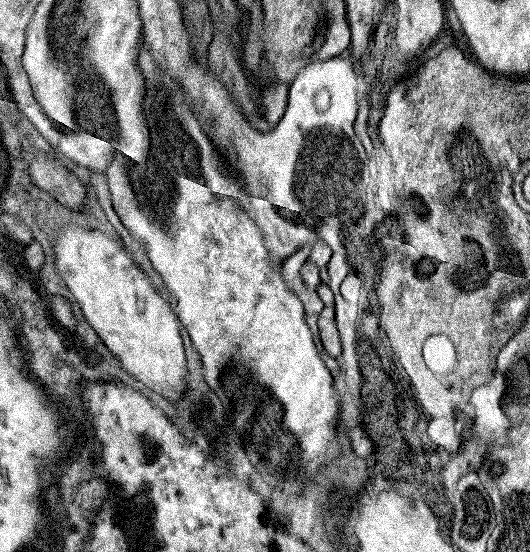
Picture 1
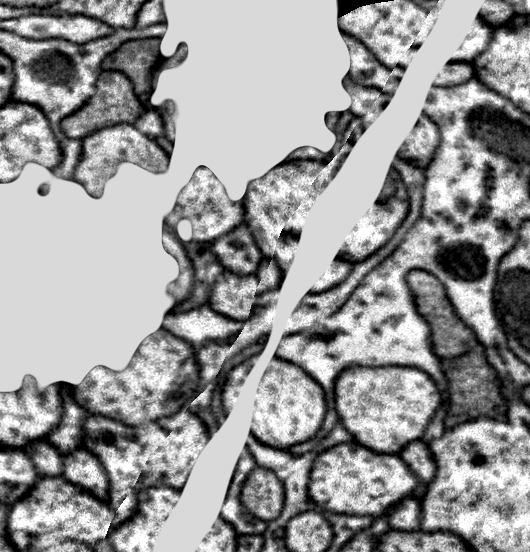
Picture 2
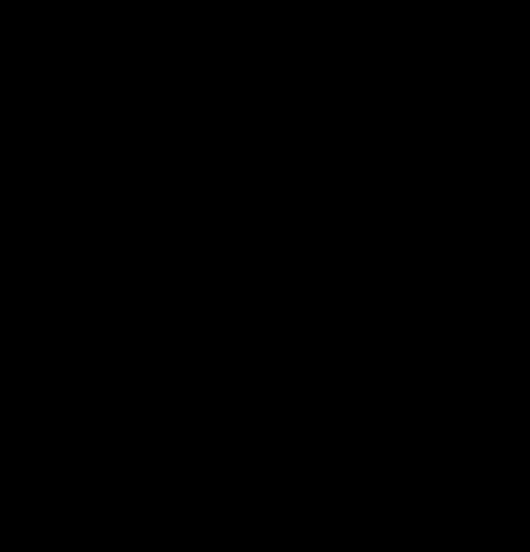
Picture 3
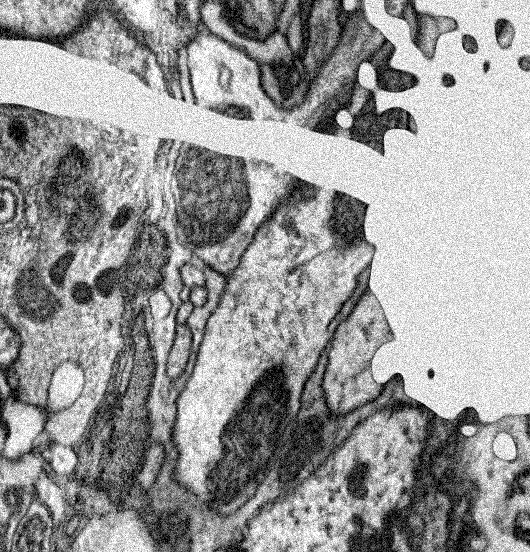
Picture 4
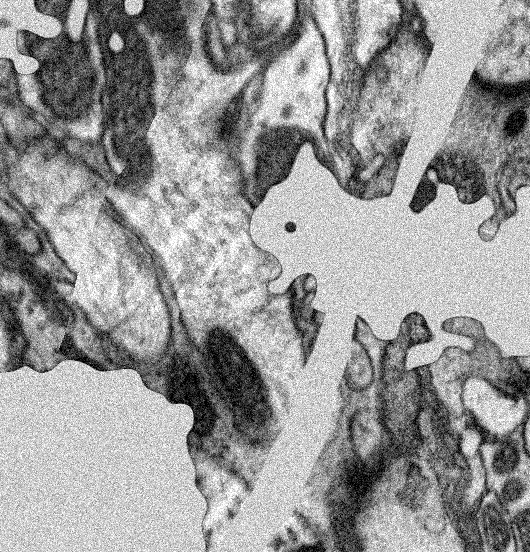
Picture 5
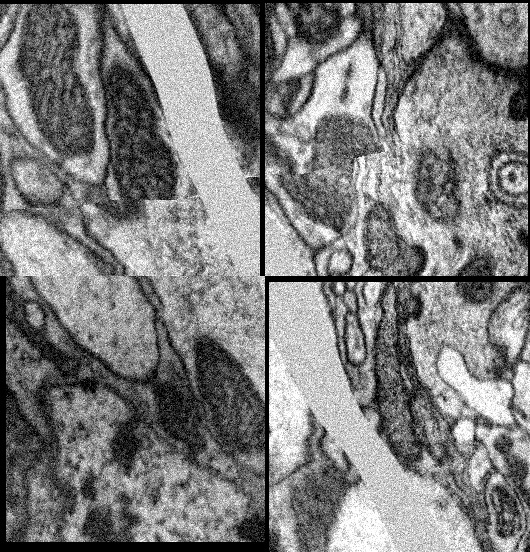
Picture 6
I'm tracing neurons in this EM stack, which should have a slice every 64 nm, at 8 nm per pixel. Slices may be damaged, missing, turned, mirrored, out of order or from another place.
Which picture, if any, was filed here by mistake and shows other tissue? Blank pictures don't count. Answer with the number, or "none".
2

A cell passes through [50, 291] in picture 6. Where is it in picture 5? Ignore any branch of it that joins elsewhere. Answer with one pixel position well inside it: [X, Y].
[102, 269]

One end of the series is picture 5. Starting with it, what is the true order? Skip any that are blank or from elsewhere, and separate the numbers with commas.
5, 6, 4, 1

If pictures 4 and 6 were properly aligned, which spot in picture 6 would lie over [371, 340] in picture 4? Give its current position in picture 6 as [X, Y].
[114, 322]

